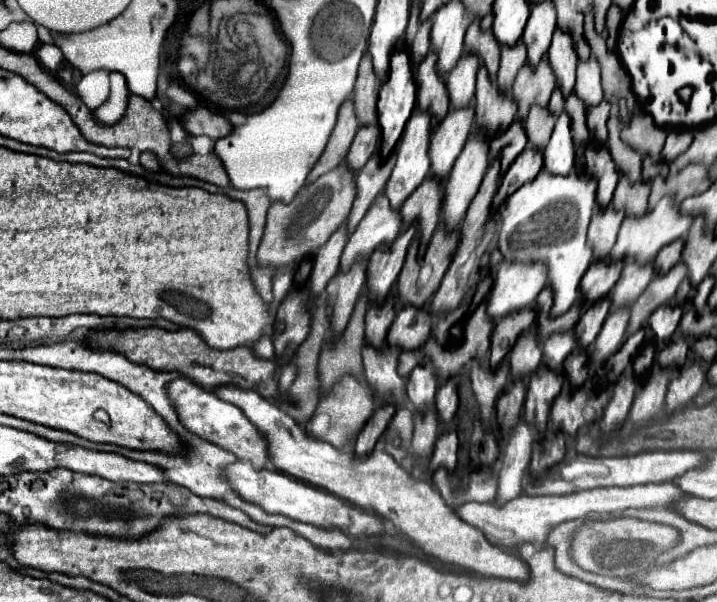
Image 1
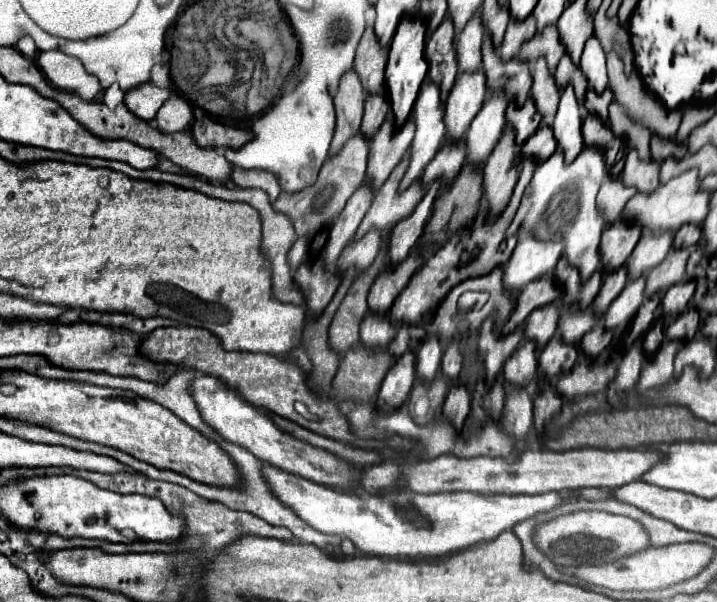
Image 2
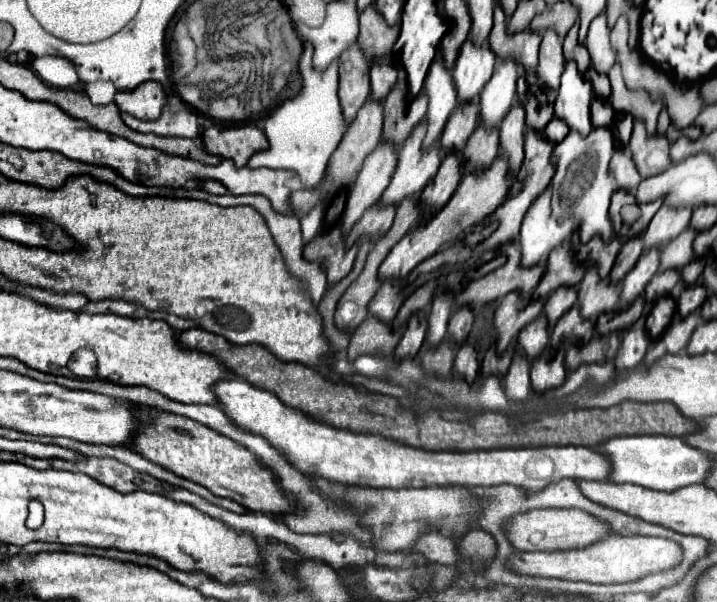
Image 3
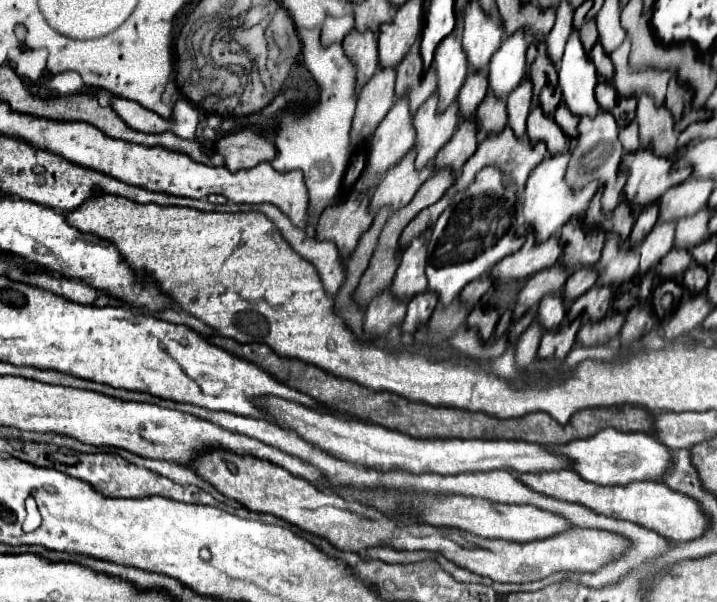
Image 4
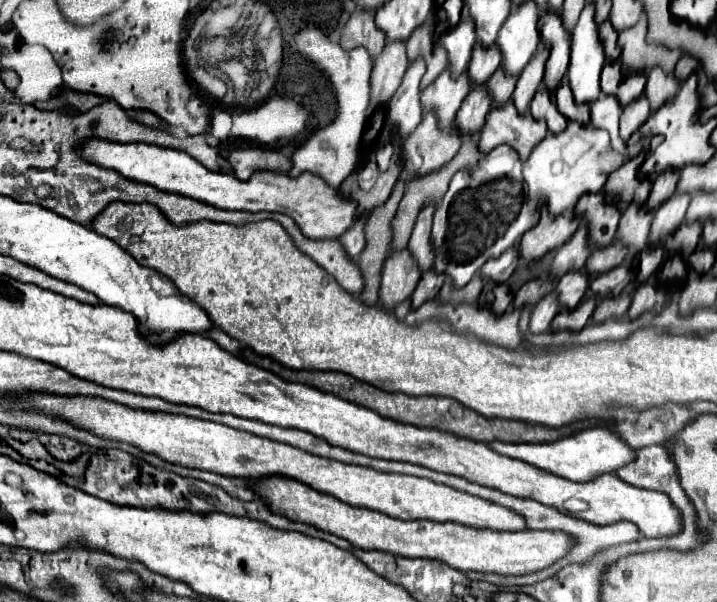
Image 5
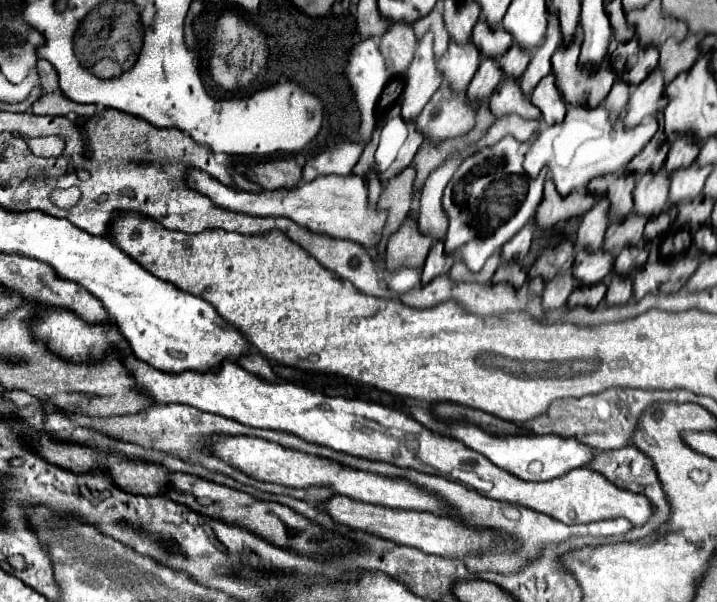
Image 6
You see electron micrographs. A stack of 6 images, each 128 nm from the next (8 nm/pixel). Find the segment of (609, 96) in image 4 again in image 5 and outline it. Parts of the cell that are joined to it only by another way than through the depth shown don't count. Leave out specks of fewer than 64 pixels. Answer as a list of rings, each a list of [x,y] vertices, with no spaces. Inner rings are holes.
[[[620,60],[606,62],[606,66],[602,70],[602,92],[616,94],[616,88],[618,88],[620,82],[622,82],[622,66],[620,66]]]

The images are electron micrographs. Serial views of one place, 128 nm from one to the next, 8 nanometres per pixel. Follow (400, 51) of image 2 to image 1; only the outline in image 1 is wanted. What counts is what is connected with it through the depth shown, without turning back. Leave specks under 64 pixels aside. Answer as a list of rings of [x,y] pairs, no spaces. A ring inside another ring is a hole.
[[[402,46],[392,54],[388,80],[384,80],[384,84],[380,88],[380,98],[378,98],[378,120],[380,120],[380,128],[382,128],[382,158],[386,158],[392,152],[392,148],[396,146],[396,142],[400,140],[404,126],[406,126],[408,118],[412,116],[414,108],[416,108],[414,66],[412,66],[408,50]]]

